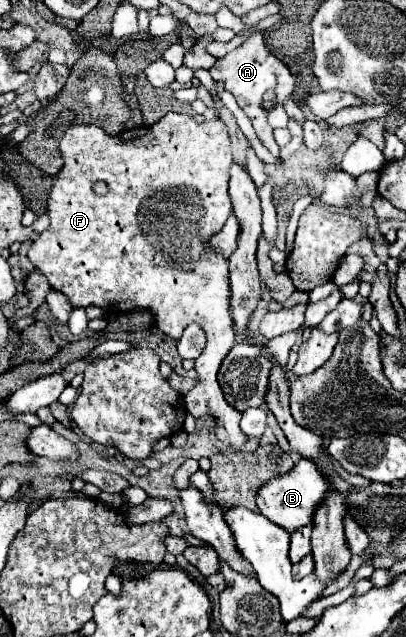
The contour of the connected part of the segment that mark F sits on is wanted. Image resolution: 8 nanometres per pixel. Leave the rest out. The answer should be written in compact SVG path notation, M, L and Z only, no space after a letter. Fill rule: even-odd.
M165 114L165 116L163 116L157 124L153 124L153 126L141 126L141 128L135 128L135 130L125 130L125 132L121 132L121 134L117 134L117 136L107 136L101 128L95 128L95 126L91 126L91 128L85 128L85 126L71 126L71 128L65 132L63 140L61 140L61 154L63 154L65 164L63 164L61 172L57 174L55 184L53 184L53 188L51 188L51 192L49 192L49 198L47 198L47 214L49 214L51 224L49 224L49 228L47 228L45 232L41 232L39 238L31 244L31 248L29 248L29 252L27 252L29 260L33 262L33 266L35 266L37 270L41 270L41 272L47 276L51 288L63 292L63 294L69 298L69 302L71 302L73 306L83 306L83 308L85 308L85 306L103 306L103 308L107 308L109 312L131 312L131 310L137 310L137 308L139 308L139 310L145 308L145 310L151 310L151 312L155 314L155 324L157 324L157 328L159 328L163 334L171 336L171 338L173 338L173 306L177 306L177 332L179 332L179 334L185 330L185 326L187 326L189 322L201 324L203 330L207 332L207 346L205 346L205 350L203 350L201 355L195 360L194 368L197 372L197 384L195 384L187 394L183 394L185 408L187 408L187 412L191 412L193 416L211 414L211 416L215 418L213 430L215 430L217 440L221 440L223 444L229 444L231 448L237 448L237 450L239 450L239 448L247 442L247 436L245 436L245 434L241 432L241 428L239 428L241 414L239 414L235 408L231 408L231 406L227 404L227 400L225 400L225 396L223 396L223 392L221 392L221 388L219 388L219 382L217 382L217 370L219 370L223 358L227 356L227 352L229 352L231 346L233 346L233 328L231 328L231 326L233 326L233 320L231 320L231 316L229 316L229 294L231 294L231 290L229 290L229 272L227 272L227 260L221 258L221 254L215 254L215 252L209 254L209 252L207 252L207 240L211 238L211 234L215 234L215 232L219 232L219 230L223 228L225 220L227 220L229 214L231 214L231 198L229 198L229 194L227 194L227 180L229 180L227 170L229 170L229 166L233 164L233 160L231 160L231 148L229 148L229 134L227 134L227 128L225 128L223 120L213 118L211 122L201 122L201 124L199 124L195 118L185 116L185 114ZM95 182L105 182L105 184L107 184L107 194L105 194L105 196L97 196L97 194L93 192L93 184L95 184Z

